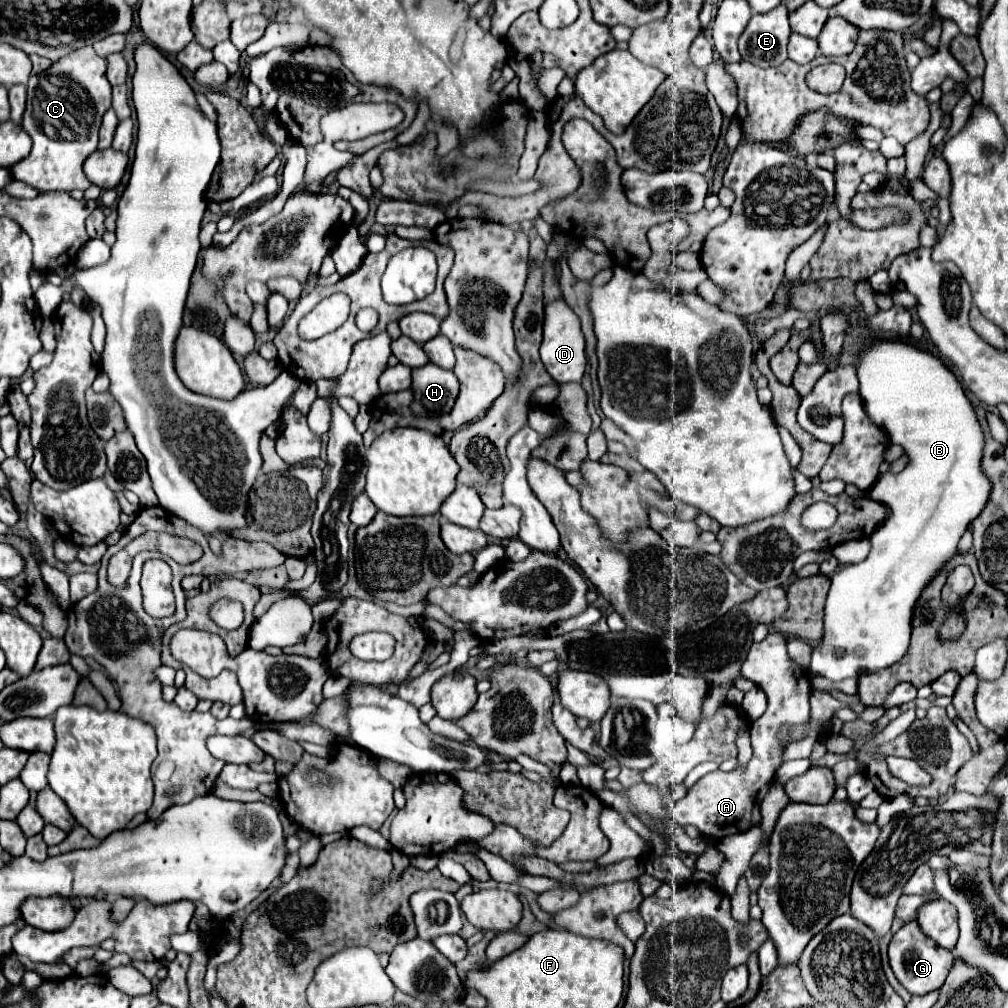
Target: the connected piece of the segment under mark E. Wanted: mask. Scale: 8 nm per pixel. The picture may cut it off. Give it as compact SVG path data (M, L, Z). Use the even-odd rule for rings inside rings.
M781 3L767 13L753 15L739 37L743 61L759 67L779 67L787 59L787 41L791 35L789 11Z

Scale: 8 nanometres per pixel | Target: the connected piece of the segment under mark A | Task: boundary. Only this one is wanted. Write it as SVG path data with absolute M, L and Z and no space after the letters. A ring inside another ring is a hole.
M771 633L761 641L753 643L749 649L749 655L741 667L741 675L755 685L759 685L767 695L767 711L751 723L751 743L753 743L753 757L747 763L745 769L735 769L729 773L713 771L701 781L697 781L683 799L673 803L669 807L669 815L679 825L695 825L705 837L711 837L713 841L719 841L723 837L743 833L759 823L759 803L769 791L775 771L781 765L781 753L783 747L777 741L775 733L781 725L793 725L793 723L805 723L811 719L811 679L809 673L797 665L787 655L787 637L783 633Z

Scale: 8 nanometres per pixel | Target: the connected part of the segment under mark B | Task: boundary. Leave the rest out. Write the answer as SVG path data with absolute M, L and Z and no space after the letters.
M877 341L873 343L869 349L865 349L857 361L857 375L859 375L859 383L861 383L861 391L859 395L863 397L863 403L865 403L865 409L869 413L869 417L881 425L891 443L899 443L905 453L909 455L909 465L903 469L900 473L893 474L891 472L885 472L879 475L879 479L875 481L875 485L871 487L869 491L869 497L887 505L889 507L889 517L885 519L883 525L879 525L879 529L875 529L875 533L871 535L871 553L865 561L857 563L857 565L843 565L837 573L833 573L831 577L831 589L829 589L829 595L827 595L827 603L825 603L825 637L821 639L821 643L815 645L813 649L813 655L811 655L811 663L809 663L809 671L813 677L827 677L829 681L843 681L847 677L859 677L863 671L865 673L873 673L873 671L881 671L893 663L897 663L907 647L909 647L909 635L911 635L911 611L913 611L913 605L915 601L919 599L921 591L925 589L925 585L929 583L929 579L943 567L943 563L957 551L957 543L963 535L963 531L969 527L969 523L981 513L981 509L985 507L987 499L989 499L989 493L991 493L991 483L989 479L983 475L981 467L979 467L979 461L981 461L981 451L983 451L983 431L979 427L979 421L973 413L973 407L969 403L969 399L965 397L959 381L955 379L955 375L939 361L935 359L933 355L925 353L925 351L919 351L917 347L913 345L907 345L907 343L893 343L893 341Z

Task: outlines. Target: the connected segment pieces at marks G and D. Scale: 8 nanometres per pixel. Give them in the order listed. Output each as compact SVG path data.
M915 921L905 923L891 939L889 943L889 965L895 973L895 977L899 979L899 983L911 993L911 995L925 995L929 991L939 989L945 979L947 973L953 965L953 953L939 947L933 939L929 939Z
M563 297L551 301L545 307L545 323L543 323L543 341L541 341L541 361L547 373L557 383L581 383L587 359L585 359L585 339L579 327L579 317L565 303Z

